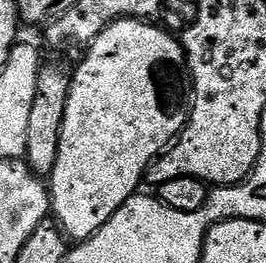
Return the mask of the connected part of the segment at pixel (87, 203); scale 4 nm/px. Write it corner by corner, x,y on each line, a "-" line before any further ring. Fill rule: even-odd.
124,19
115,21
97,39
92,41
83,62
76,67
71,77
71,90
65,107
65,119
61,127
61,143
57,151
57,163
49,174
49,192
51,194
51,213
54,220
59,222
60,229
67,234
72,242
88,241
100,227
108,221
130,197
140,192
139,184
144,184
147,169
152,161
170,146
171,142
179,136
180,131
187,125
187,118
191,116
192,90
189,88
189,70
187,56
183,54
183,46
178,36
170,37
163,29
158,29
155,23
147,19

